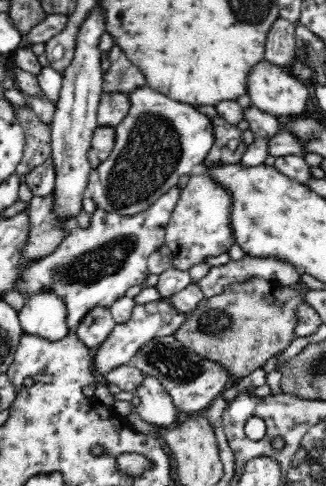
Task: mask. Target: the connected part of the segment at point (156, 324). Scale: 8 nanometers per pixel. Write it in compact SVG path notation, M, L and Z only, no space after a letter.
M159 298L146 304L137 304L132 309L132 314L129 320L122 324L116 324L113 331L108 335L108 338L94 350L93 368L95 374L101 380L104 380L103 375L108 374L112 369L115 369L119 364L125 365L129 363L134 355L137 355L139 347L143 347L145 343L149 343L154 337L163 335L171 335L175 333L186 322L188 314L179 312L169 298Z

